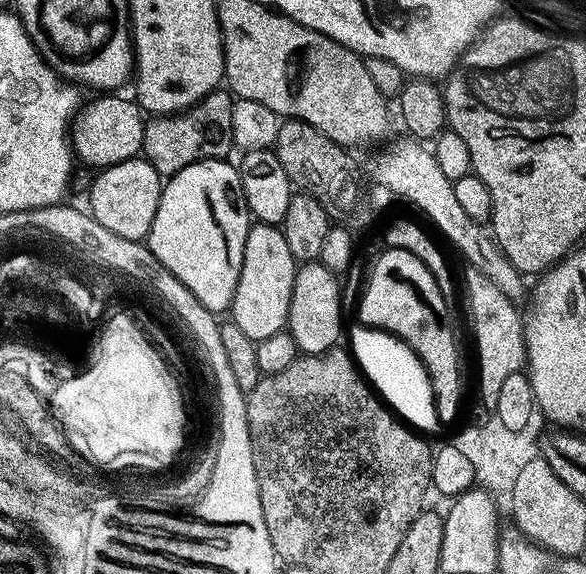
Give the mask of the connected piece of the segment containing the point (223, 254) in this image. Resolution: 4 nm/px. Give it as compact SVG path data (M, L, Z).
M205 159L199 163L188 165L188 169L180 169L180 173L169 176L165 180L160 205L156 209L156 221L152 221L152 229L148 236L148 246L163 265L174 274L179 281L188 287L195 294L197 301L206 306L208 310L215 313L229 312L230 303L234 300L236 293L236 281L240 281L240 265L244 261L244 241L248 237L252 226L252 216L246 210L246 204L242 201L242 176L239 168L230 164L226 159Z

